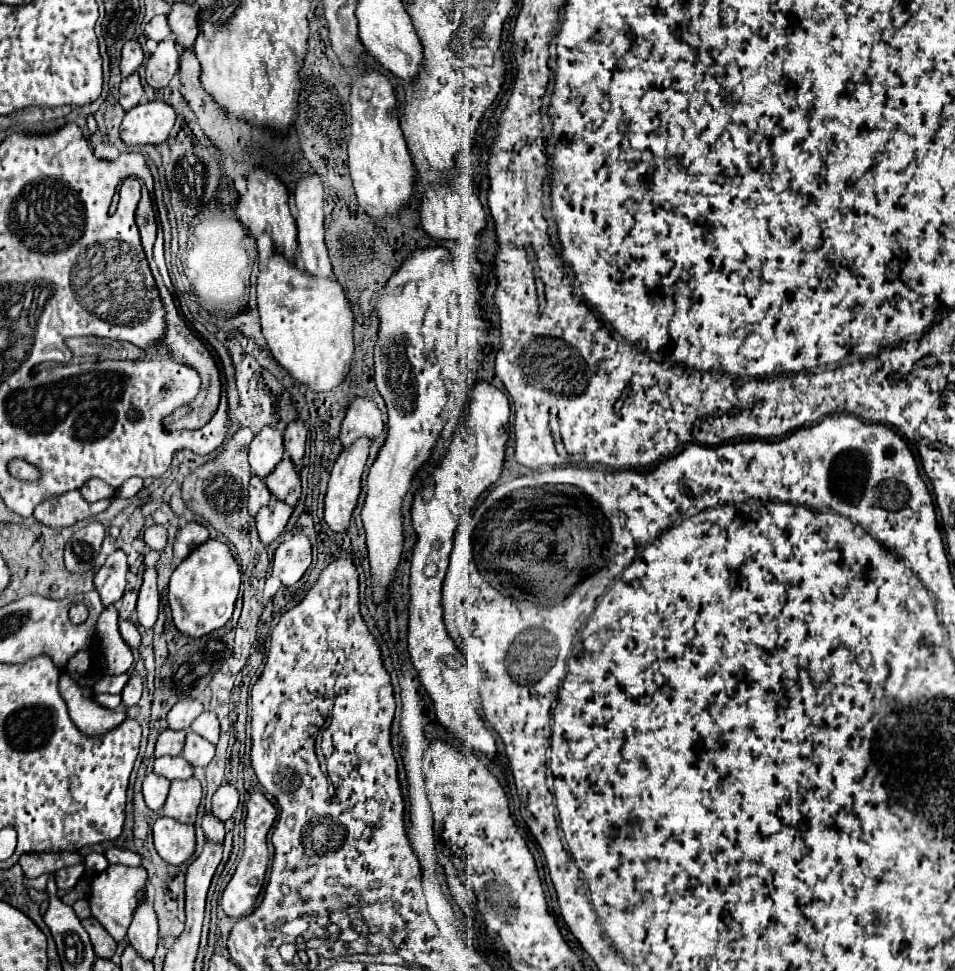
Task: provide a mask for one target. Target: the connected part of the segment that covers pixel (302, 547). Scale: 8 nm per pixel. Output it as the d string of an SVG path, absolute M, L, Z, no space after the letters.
M292 535L278 545L272 561L272 575L278 575L284 587L290 587L300 581L306 569L312 563L310 541L304 535Z

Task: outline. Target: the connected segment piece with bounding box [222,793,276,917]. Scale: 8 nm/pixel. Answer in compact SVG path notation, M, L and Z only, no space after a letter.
M252 793L248 803L248 815L246 815L246 833L244 833L244 855L236 867L236 873L232 875L230 883L226 885L222 893L222 909L228 917L244 917L246 911L250 911L256 903L256 897L264 885L264 875L268 867L268 845L266 845L266 835L270 827L276 821L276 805L266 799L262 793Z

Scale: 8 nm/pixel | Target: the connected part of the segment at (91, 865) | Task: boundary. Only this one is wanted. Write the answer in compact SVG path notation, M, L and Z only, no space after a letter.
M90 853L90 855L86 857L84 865L86 865L86 869L92 871L92 873L102 873L102 871L106 871L106 869L110 867L108 859L106 859L102 853Z

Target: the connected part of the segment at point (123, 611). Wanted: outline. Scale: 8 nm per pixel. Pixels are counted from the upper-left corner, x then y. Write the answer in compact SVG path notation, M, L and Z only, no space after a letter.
M126 591L124 593L124 597L122 597L122 603L120 603L120 619L128 619L130 615L132 615L132 611L134 611L134 607L136 607L136 593L132 593L132 591Z

